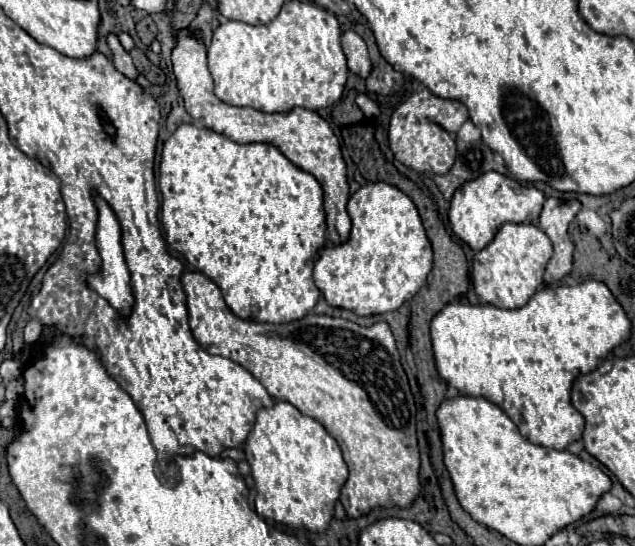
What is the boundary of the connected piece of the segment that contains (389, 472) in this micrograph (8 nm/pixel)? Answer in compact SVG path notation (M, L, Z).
M185 273L183 275L183 289L187 293L187 309L189 309L189 327L191 333L195 337L195 341L211 355L221 355L227 357L235 363L239 363L241 367L245 367L265 389L273 399L281 399L281 401L289 401L291 405L295 405L303 415L309 415L317 421L323 423L323 427L337 439L341 451L343 451L343 459L349 467L349 477L341 489L341 503L347 511L349 517L359 517L363 513L367 513L373 507L409 507L413 503L413 499L417 497L421 483L419 483L419 449L417 449L417 435L415 435L415 401L405 377L405 371L399 363L399 351L395 347L395 337L389 329L389 325L385 321L379 321L371 327L361 327L353 321L345 321L341 317L329 317L329 315L305 315L303 319L295 319L291 323L257 323L257 321L245 321L239 319L237 315L233 315L233 311L225 305L223 293L221 289L203 273Z

